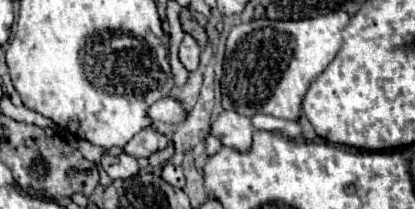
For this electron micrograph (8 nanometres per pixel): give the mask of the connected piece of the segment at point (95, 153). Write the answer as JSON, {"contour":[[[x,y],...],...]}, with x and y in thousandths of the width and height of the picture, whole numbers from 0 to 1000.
{"contour":[[[205,665],[190,675],[190,722],[195,722],[195,742],[200,742],[210,770],[224,770],[224,780],[234,780],[234,770],[253,742],[253,713],[248,713],[248,703],[234,703],[234,694],[224,694],[224,684],[205,675]]]}

